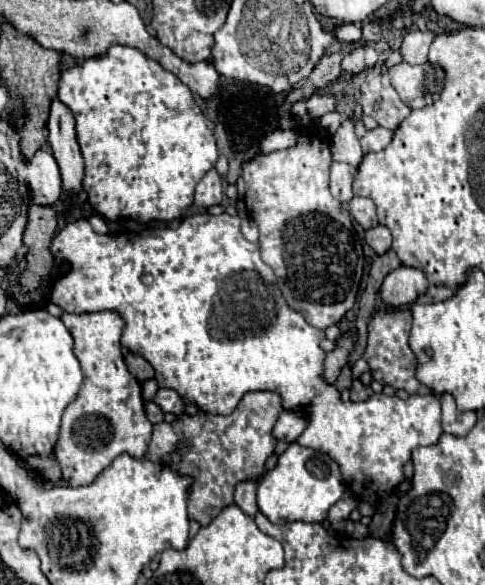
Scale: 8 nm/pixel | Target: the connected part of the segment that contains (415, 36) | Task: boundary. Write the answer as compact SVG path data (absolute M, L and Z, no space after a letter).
M412 27L404 41L402 41L402 57L406 63L426 63L426 53L428 47L432 45L432 41L436 39L434 31L420 31L416 27Z

